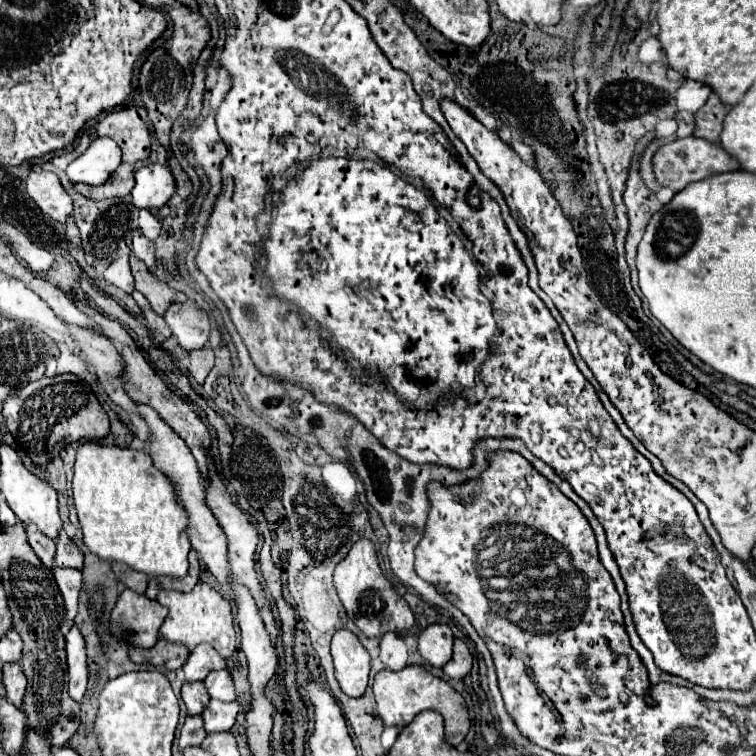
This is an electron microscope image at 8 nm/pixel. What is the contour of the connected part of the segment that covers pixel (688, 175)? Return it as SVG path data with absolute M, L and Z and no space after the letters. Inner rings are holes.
M684 137L684 139L676 139L674 143L668 143L668 145L658 149L658 153L654 155L654 169L656 169L658 181L664 187L672 187L672 189L680 191L688 183L706 179L708 175L736 171L736 169L740 169L740 163L732 155L724 153L720 143L710 143L710 141L700 139L700 137Z

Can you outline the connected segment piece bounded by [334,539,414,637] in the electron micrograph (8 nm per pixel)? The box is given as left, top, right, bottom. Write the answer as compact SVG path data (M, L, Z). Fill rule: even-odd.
M360 539L352 545L348 555L334 569L334 585L338 597L348 613L348 617L364 631L366 637L384 635L386 631L404 633L414 625L414 613L408 603L396 593L394 585L384 577L374 543L370 539Z

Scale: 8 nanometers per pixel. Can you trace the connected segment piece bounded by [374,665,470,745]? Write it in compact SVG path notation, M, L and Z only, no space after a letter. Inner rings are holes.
M406 665L400 671L382 669L374 677L374 697L378 703L378 713L386 725L408 725L420 711L432 709L444 717L446 739L450 745L458 745L464 741L470 729L470 715L466 709L464 697L456 689L452 689L444 679L428 673L422 665Z

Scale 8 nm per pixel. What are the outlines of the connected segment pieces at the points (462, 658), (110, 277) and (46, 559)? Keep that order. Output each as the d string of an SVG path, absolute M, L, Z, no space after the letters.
M454 639L454 655L444 665L444 673L452 679L462 679L472 667L472 653L462 639Z
M120 257L116 259L108 269L104 269L104 279L108 283L112 283L114 287L120 287L124 289L126 293L132 293L134 291L134 277L132 277L132 271L130 271L130 263L128 263L128 257Z
M28 527L26 531L28 531L28 543L30 543L30 547L34 549L34 553L40 557L40 561L42 561L48 569L52 569L52 567L54 567L54 543L50 543L48 537L40 535L38 529Z

